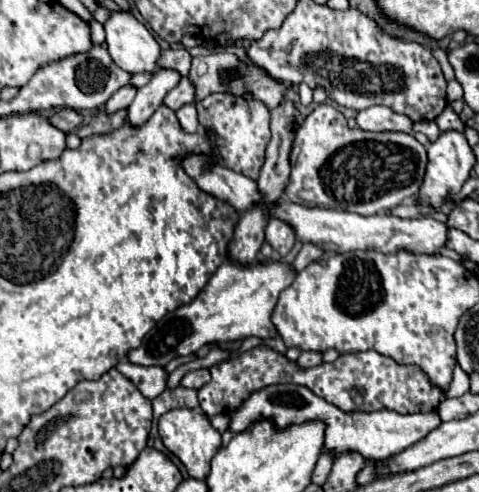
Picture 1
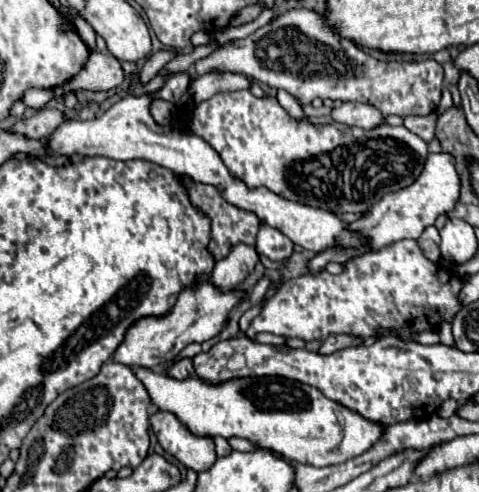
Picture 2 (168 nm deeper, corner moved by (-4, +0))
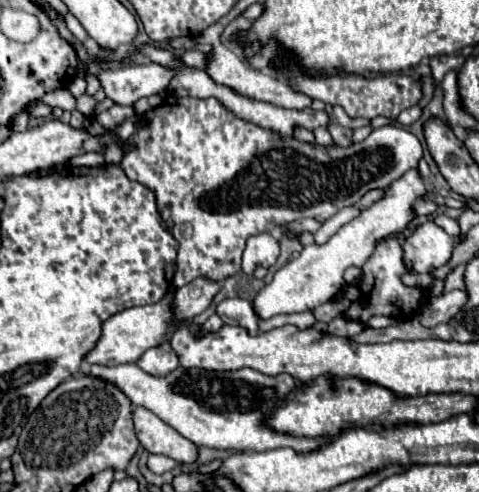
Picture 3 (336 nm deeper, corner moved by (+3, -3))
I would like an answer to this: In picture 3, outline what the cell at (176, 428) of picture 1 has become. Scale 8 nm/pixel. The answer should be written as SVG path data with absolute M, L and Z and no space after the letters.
M145 407L133 409L133 425L145 451L167 455L177 463L193 463L197 459L197 445L181 437L173 427L169 427Z

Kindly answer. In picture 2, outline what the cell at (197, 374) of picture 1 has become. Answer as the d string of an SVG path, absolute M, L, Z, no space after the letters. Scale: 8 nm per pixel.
M184 358L184 360L168 366L168 374L170 374L172 378L176 378L176 380L186 380L186 378L196 376L196 370L194 370L194 366L192 366L192 360L190 360L190 358Z

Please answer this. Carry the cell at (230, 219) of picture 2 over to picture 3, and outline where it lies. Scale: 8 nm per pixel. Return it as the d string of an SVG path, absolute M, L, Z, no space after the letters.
M149 97L137 101L133 109L141 119L141 127L125 141L129 149L125 149L125 157L119 165L131 181L143 183L145 187L153 189L161 223L165 225L165 229L169 229L169 233L173 233L175 241L179 243L173 287L183 287L197 277L217 283L233 277L241 271L241 255L247 237L265 233L271 227L283 227L305 217L327 221L339 209L359 203L359 199L369 189L387 187L389 183L397 181L409 169L415 169L419 159L423 157L419 139L399 125L373 129L373 133L365 141L341 149L337 145L301 145L301 141L297 141L295 137L279 137L269 129L235 117L213 97L183 97L175 99L173 103L161 103L157 107L155 97Z

